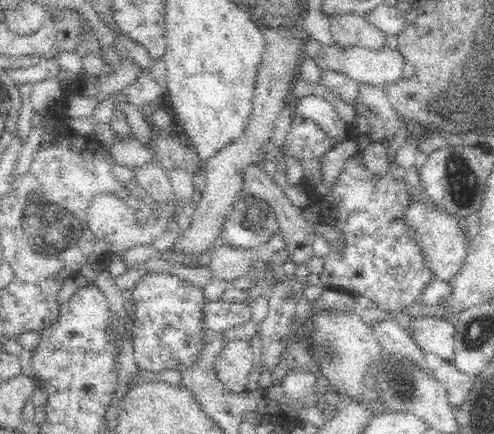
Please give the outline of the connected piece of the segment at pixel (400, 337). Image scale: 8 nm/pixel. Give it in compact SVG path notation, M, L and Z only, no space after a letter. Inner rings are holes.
M394 317L376 321L368 327L370 327L381 347L394 350L398 354L404 354L408 362L420 366L422 372L433 375L434 371L427 367L421 349L414 343L409 332L399 326Z

